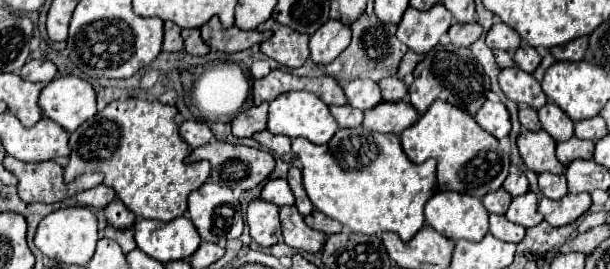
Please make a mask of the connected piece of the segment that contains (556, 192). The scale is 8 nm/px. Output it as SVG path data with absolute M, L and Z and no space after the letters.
M540 173L538 175L538 187L540 193L548 199L560 199L568 193L566 177L564 175L552 175L552 173Z

